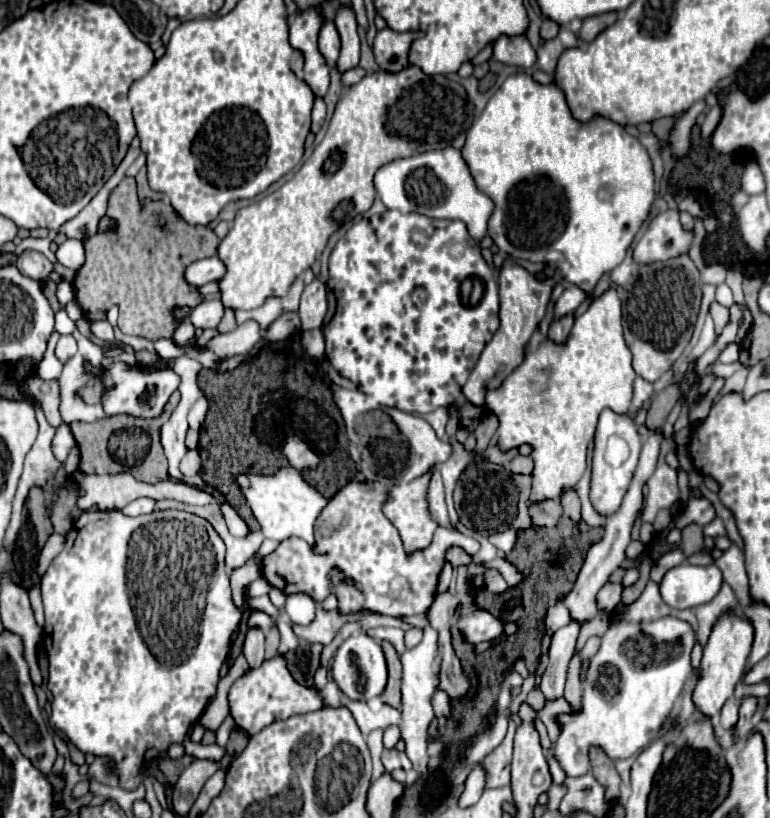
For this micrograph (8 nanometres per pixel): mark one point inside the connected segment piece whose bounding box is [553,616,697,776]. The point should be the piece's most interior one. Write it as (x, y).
(633, 682)

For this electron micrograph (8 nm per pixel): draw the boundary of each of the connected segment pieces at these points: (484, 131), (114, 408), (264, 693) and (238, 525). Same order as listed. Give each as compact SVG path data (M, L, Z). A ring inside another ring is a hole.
M513 74L501 84L501 88L495 92L495 96L491 96L491 100L487 102L479 120L467 132L467 142L465 142L461 152L463 152L463 158L469 166L469 172L475 180L477 188L481 192L485 192L495 202L495 210L493 210L491 220L489 220L489 236L499 246L499 250L503 250L505 254L509 254L511 258L517 258L517 260L531 260L531 262L549 264L549 266L557 268L567 282L583 288L585 292L591 292L593 286L599 282L599 278L605 272L611 272L617 264L621 264L625 260L627 250L629 250L635 234L639 232L641 224L647 220L647 216L651 212L651 204L655 200L653 162L651 162L647 150L641 146L641 142L635 136L631 136L623 126L619 126L617 122L613 122L609 118L593 116L587 122L575 120L569 106L567 106L563 90L555 82L543 86L543 84L535 82L529 74Z
M85 360L85 372L91 376L99 376L101 384L105 388L101 396L101 406L107 416L113 414L129 414L137 418L155 418L155 412L161 412L163 406L167 404L169 396L177 390L179 386L179 376L173 370L147 370L141 366L129 366L125 362L115 362L111 366L93 366L89 360Z
M277 656L273 660L265 660L257 670L249 670L245 676L233 682L229 690L229 708L237 726L253 736L277 720L287 720L289 716L307 714L323 708L323 700L315 688L299 686L291 678L283 656Z
M223 504L221 506L223 508L223 516L225 516L225 520L227 520L227 526L229 526L229 532L233 534L233 536L241 536L241 538L245 538L247 534L249 534L249 528L247 528L247 524L237 516L237 512L229 506L229 504Z

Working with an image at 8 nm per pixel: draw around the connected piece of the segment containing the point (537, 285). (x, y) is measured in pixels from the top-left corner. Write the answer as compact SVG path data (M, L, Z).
M509 258L503 262L501 272L499 272L499 298L501 298L499 318L501 318L501 326L495 332L495 336L491 338L491 342L487 342L479 362L475 364L467 384L463 386L463 394L469 402L481 406L485 402L485 392L489 388L499 388L501 382L509 376L509 372L513 372L521 364L523 350L525 350L527 342L531 340L531 334L535 332L537 324L545 316L547 304L551 300L551 292L553 292L553 286L541 286L541 282L535 276L531 276L523 266L515 264Z

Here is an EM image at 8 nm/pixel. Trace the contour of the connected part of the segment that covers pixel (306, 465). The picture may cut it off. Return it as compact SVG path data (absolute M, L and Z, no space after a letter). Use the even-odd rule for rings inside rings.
M297 434L285 436L285 440L281 444L281 454L287 458L289 466L295 468L297 472L315 470L321 460L321 456L317 456L317 452L309 446L309 442Z

